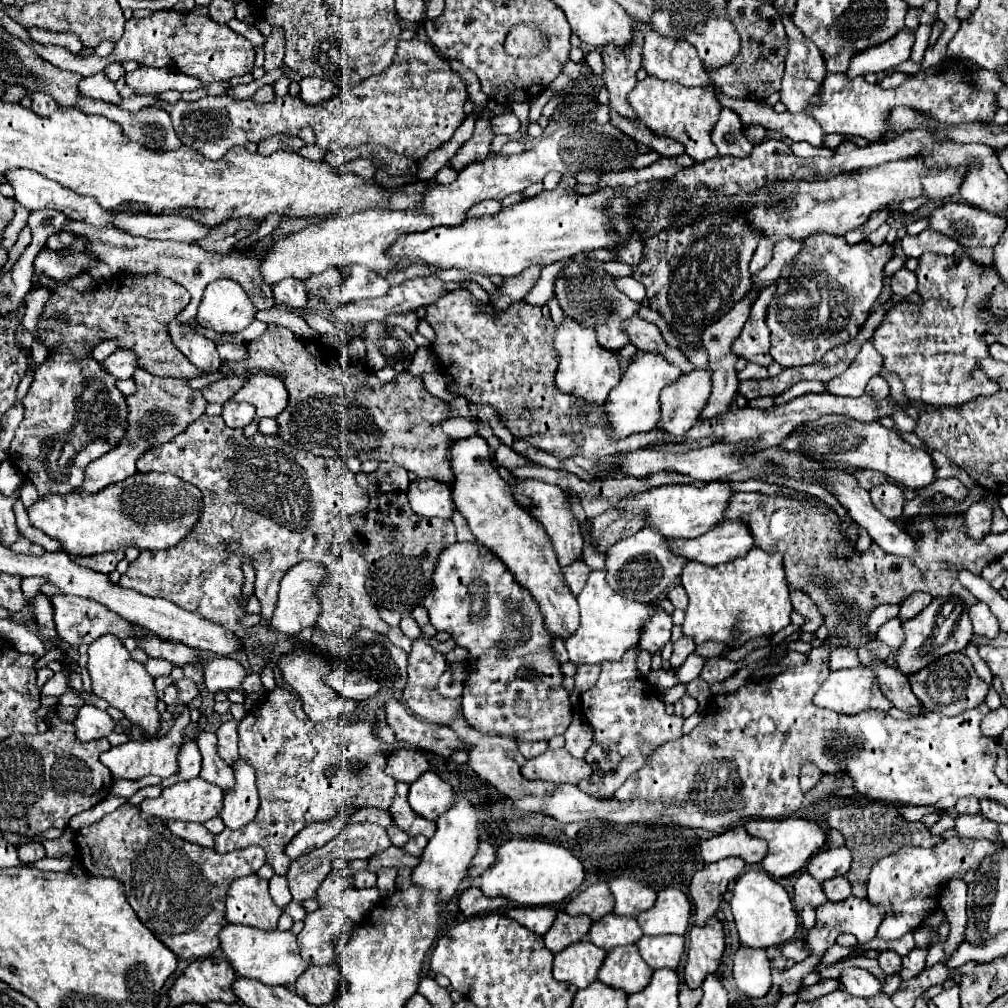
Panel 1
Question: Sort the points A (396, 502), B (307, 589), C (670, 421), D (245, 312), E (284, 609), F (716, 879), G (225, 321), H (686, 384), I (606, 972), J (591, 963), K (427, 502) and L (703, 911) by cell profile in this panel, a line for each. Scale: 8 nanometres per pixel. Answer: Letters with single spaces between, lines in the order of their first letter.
A
B E
C H
D G
F L
I
J
K

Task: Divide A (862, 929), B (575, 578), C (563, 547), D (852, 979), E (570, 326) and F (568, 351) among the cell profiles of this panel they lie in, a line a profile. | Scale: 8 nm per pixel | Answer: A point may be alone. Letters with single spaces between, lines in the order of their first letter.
A
B
C
D
E F

